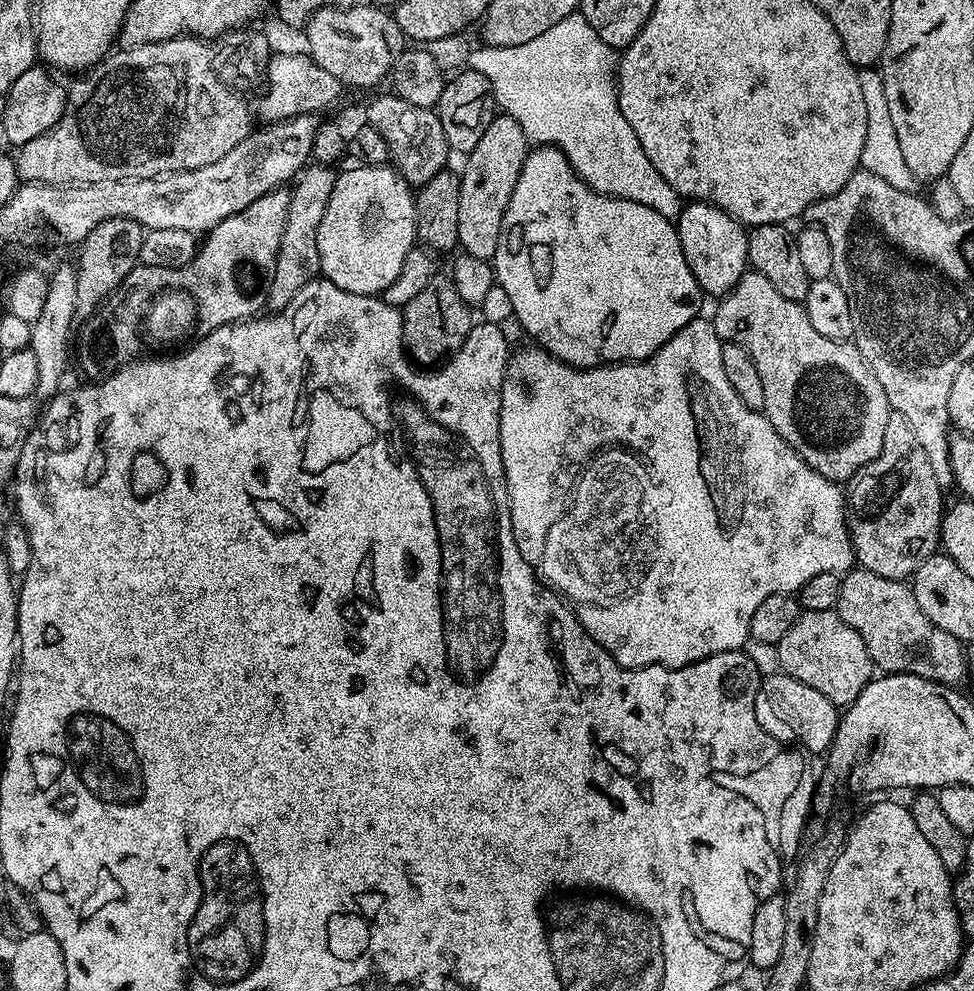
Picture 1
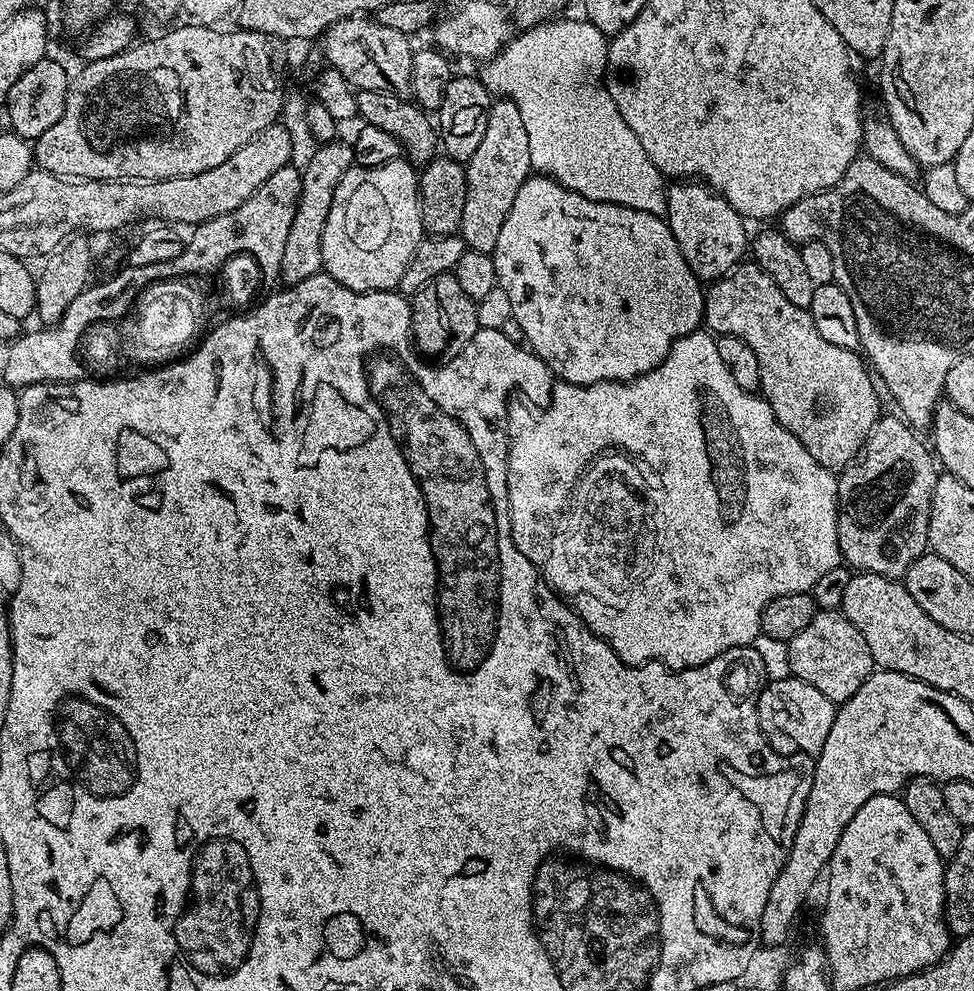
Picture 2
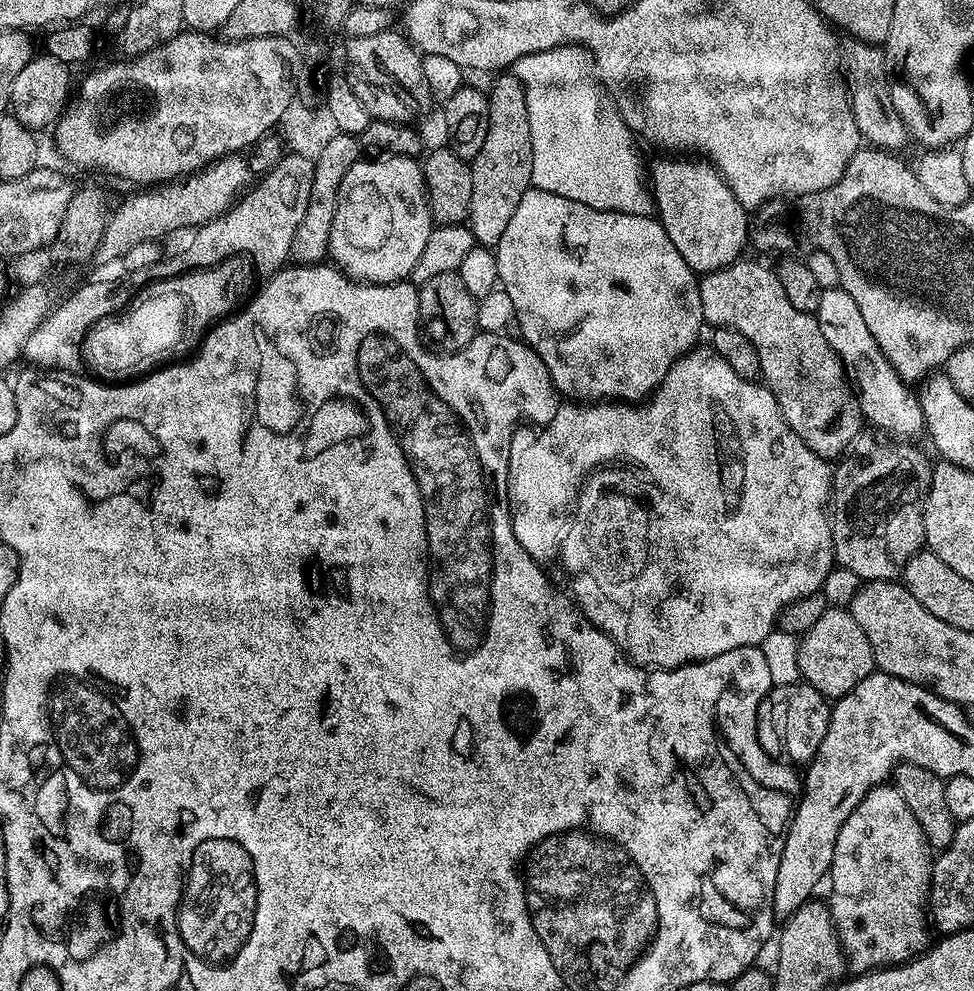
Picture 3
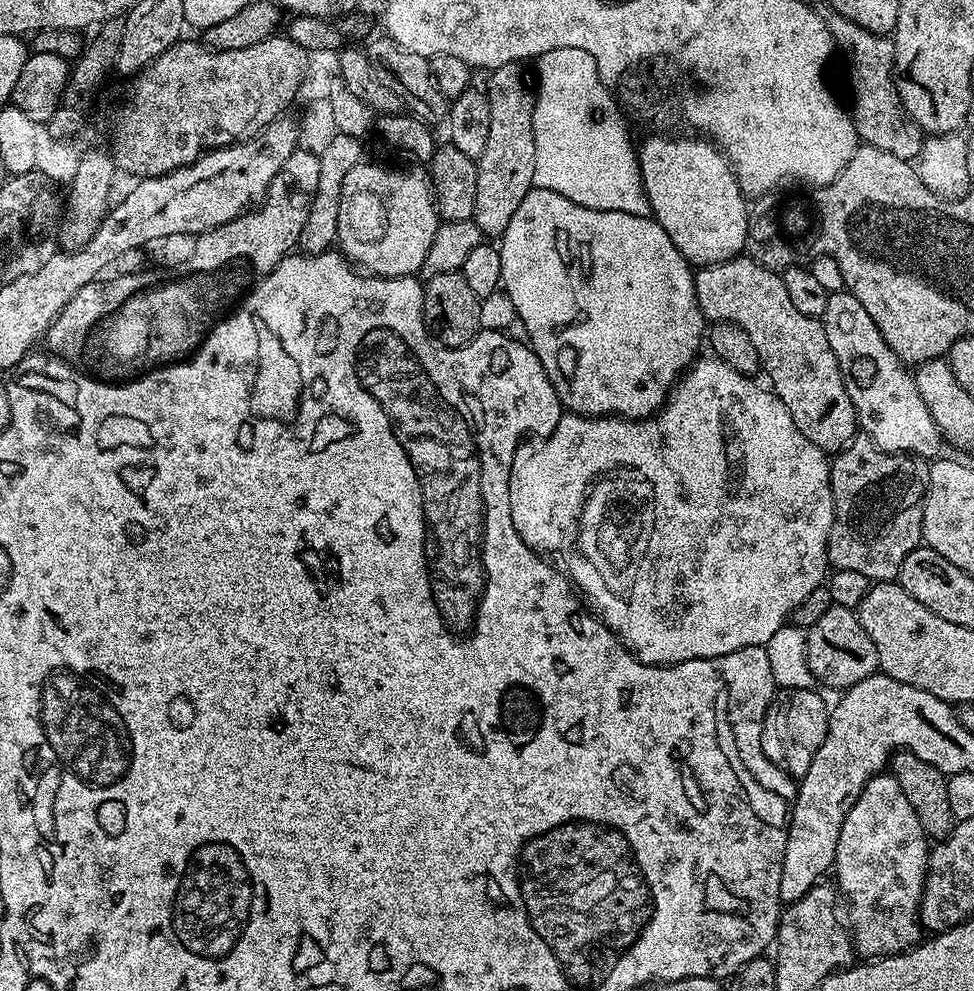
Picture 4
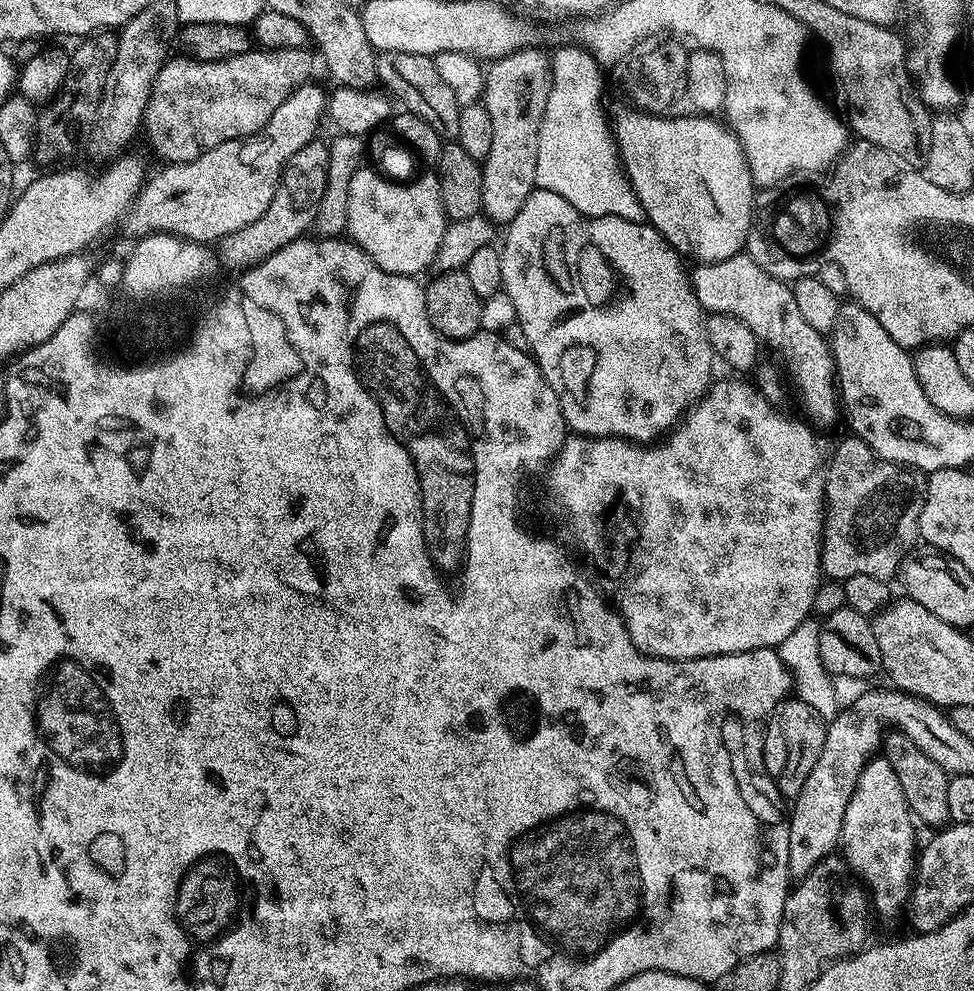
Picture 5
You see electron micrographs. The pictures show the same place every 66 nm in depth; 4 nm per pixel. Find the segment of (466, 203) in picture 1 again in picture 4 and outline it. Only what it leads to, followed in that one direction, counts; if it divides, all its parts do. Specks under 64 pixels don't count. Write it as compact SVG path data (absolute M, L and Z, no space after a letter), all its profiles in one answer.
M507 64L495 69L488 80L486 95L490 102L490 134L486 134L486 150L476 160L478 194L474 194L472 219L488 238L504 235L514 210L522 206L522 198L534 187L534 102L533 89L528 88L520 73L520 64Z

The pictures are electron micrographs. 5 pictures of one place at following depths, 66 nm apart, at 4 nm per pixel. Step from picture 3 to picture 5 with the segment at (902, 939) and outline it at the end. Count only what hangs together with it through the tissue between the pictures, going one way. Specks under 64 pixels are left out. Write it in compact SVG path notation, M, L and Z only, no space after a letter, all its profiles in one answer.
M883 758L869 760L858 778L858 786L854 786L850 806L846 806L839 847L844 863L870 893L875 915L877 912L880 916L896 916L905 911L918 863L916 828L917 821L908 809L906 794L902 794L898 774L894 774L890 762Z

